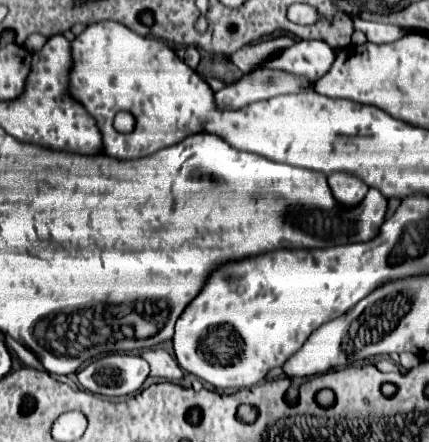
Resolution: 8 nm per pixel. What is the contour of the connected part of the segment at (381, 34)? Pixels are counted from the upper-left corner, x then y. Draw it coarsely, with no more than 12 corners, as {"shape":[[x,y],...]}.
{"shape":[[358,16],[354,28],[362,30],[368,42],[386,44],[402,38],[398,26],[366,22]]}

